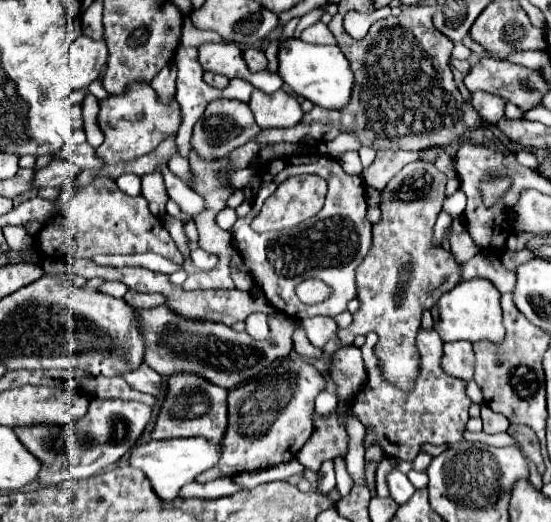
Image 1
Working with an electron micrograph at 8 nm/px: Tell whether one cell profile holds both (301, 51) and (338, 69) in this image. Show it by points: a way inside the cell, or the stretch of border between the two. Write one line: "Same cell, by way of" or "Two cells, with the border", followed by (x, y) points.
Same cell, by way of (320, 60)

